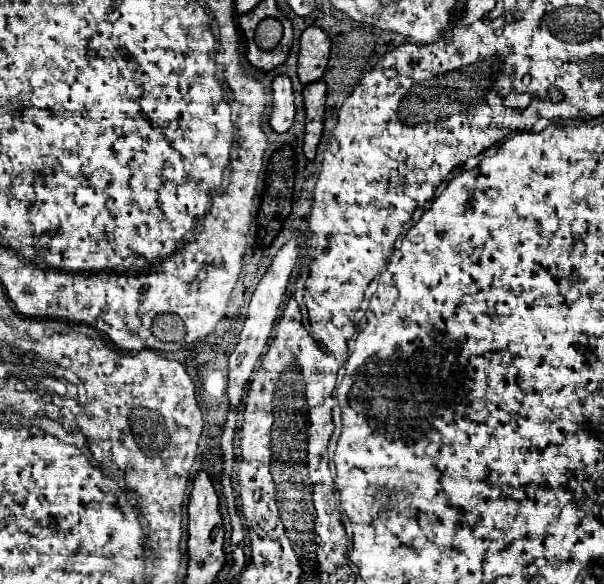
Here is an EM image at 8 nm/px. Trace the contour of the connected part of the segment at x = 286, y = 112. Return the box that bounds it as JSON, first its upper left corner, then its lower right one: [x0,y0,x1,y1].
[271,75,295,133]

